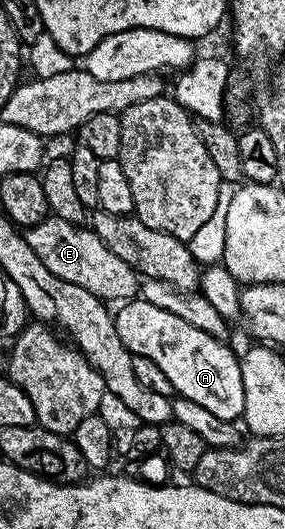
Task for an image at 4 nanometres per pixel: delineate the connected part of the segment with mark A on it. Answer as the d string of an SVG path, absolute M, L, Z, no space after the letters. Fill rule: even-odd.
M140 298L122 303L118 308L121 309L115 312L115 323L123 346L134 356L151 358L167 374L167 382L171 382L178 397L205 406L218 418L237 422L244 417L241 362L238 353L233 353L225 340L195 330L191 322L183 322L183 318Z

